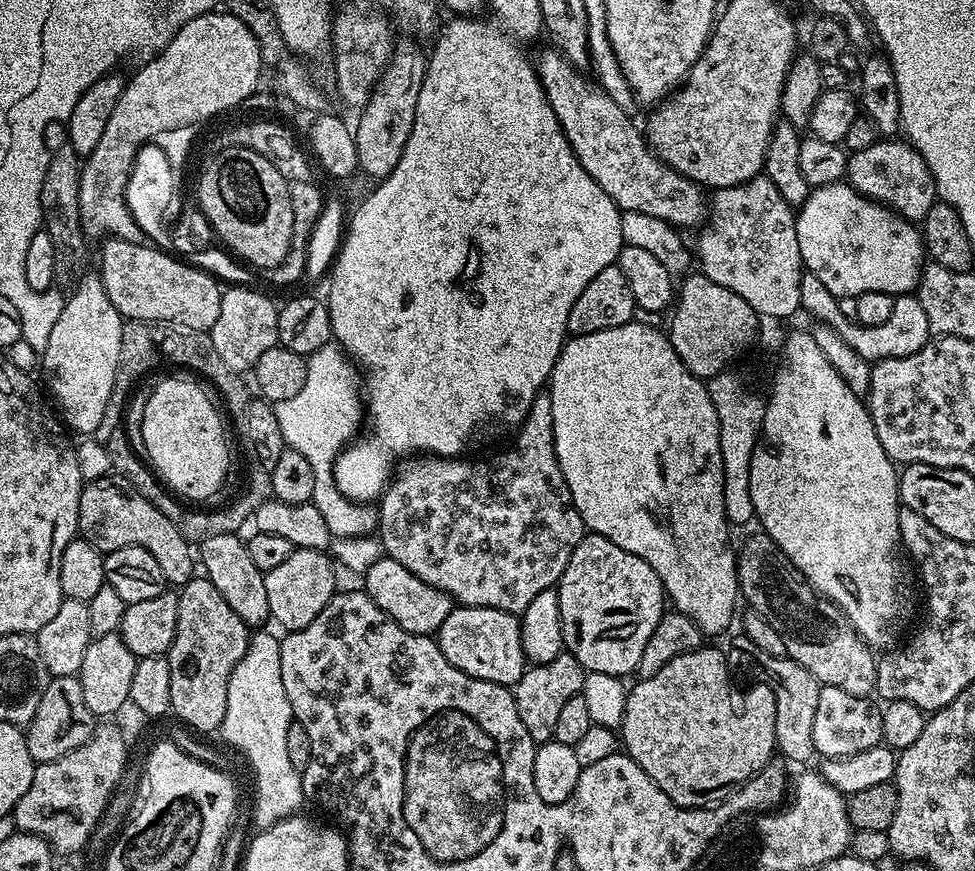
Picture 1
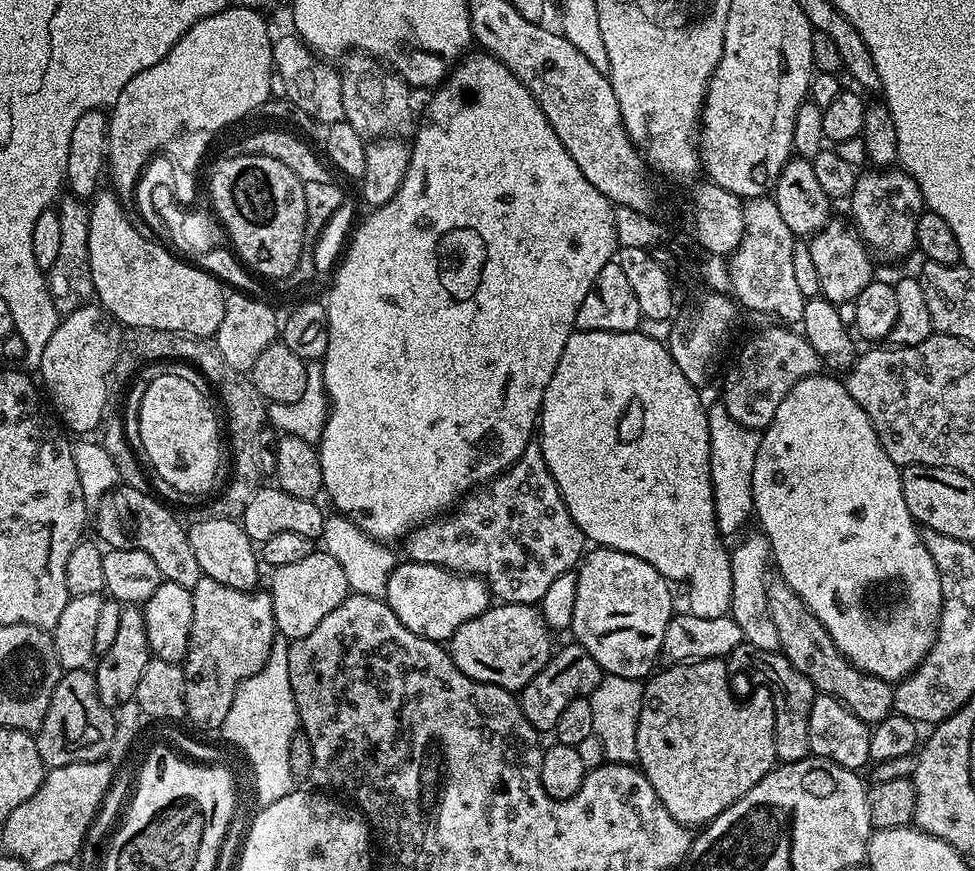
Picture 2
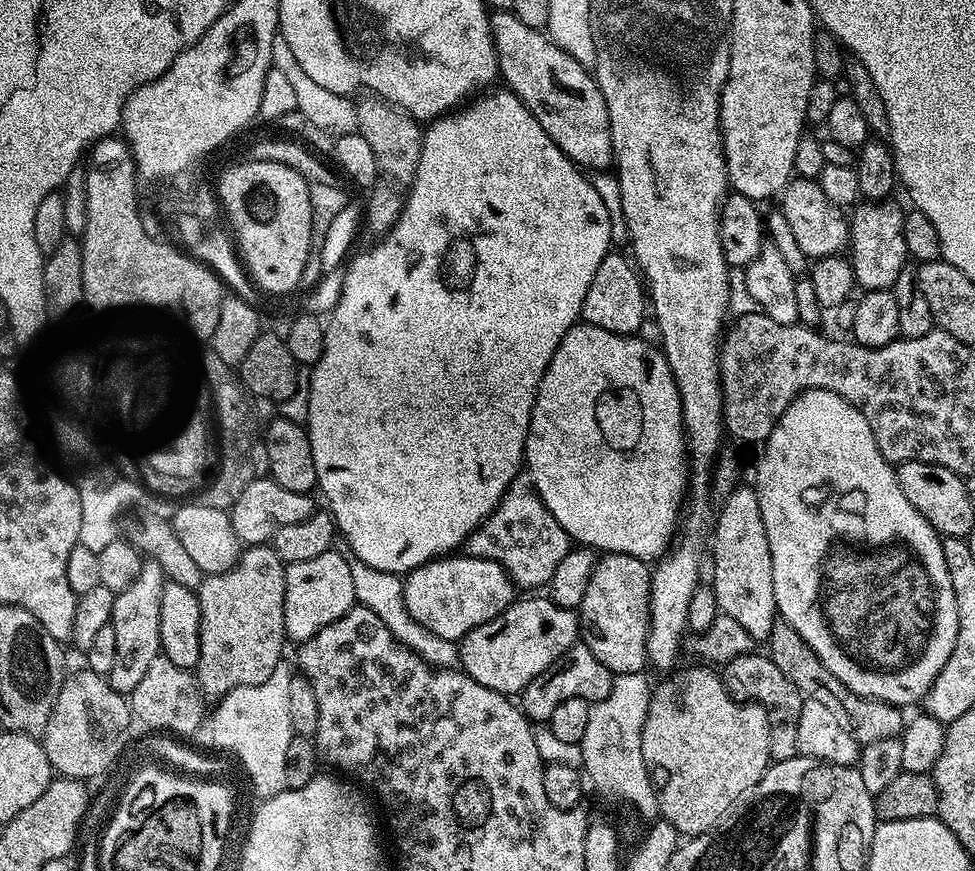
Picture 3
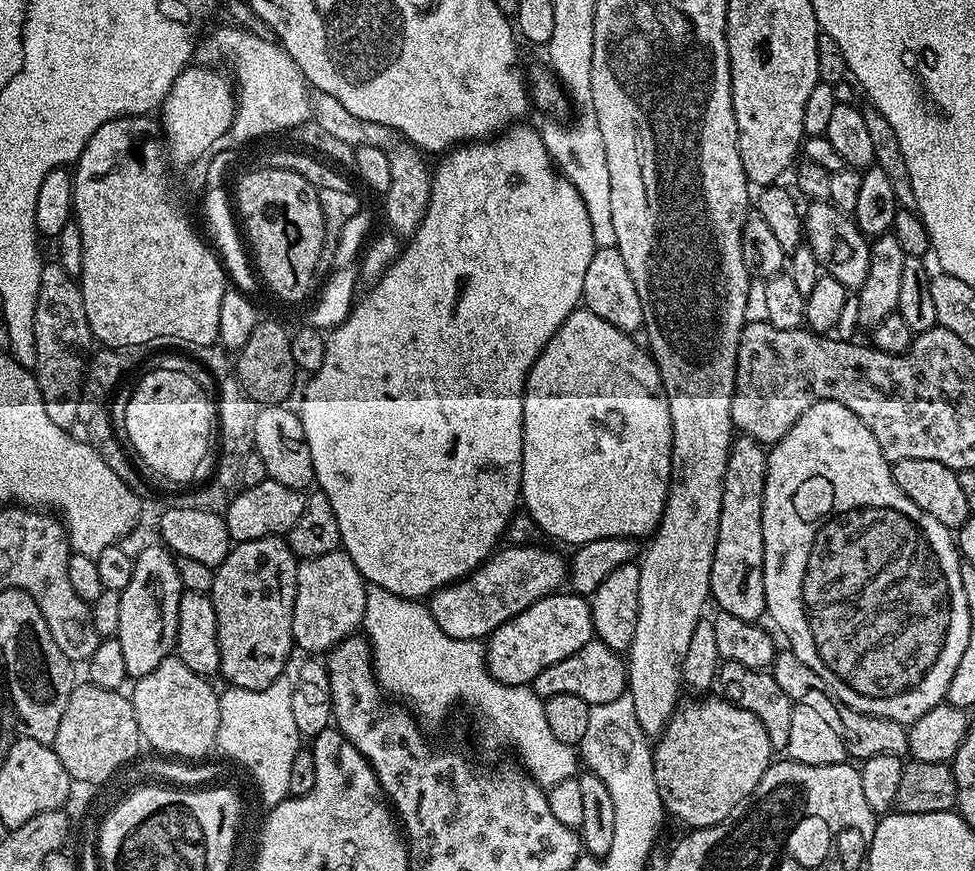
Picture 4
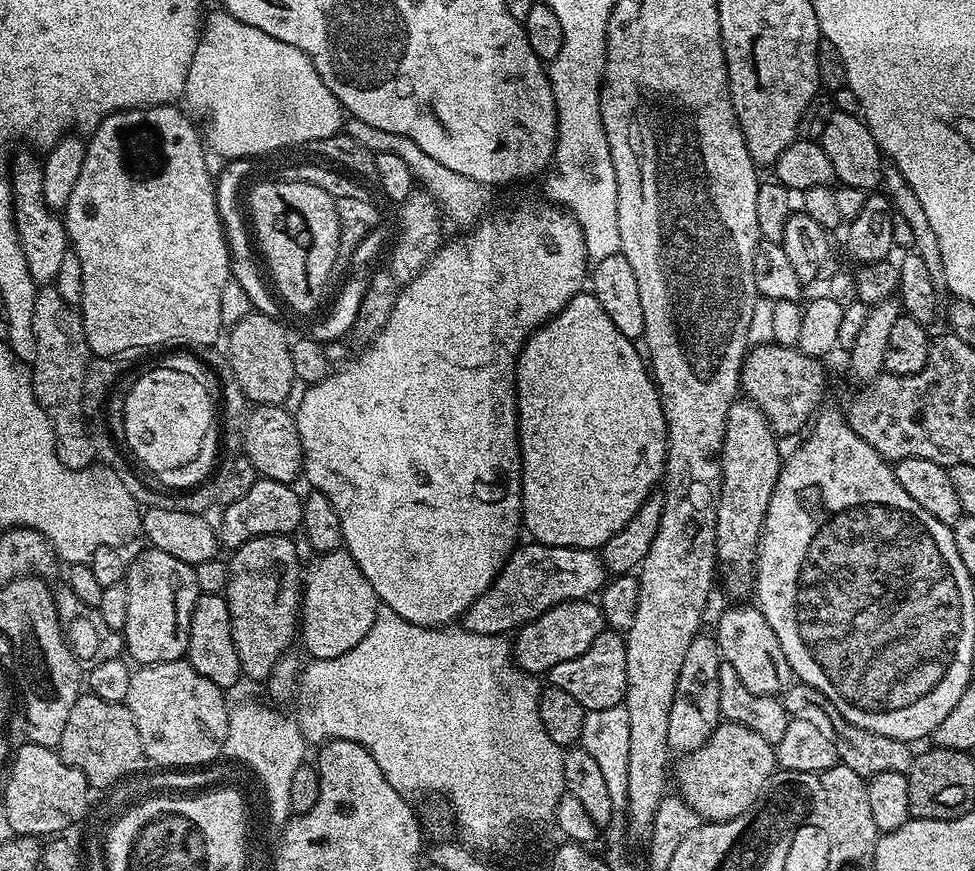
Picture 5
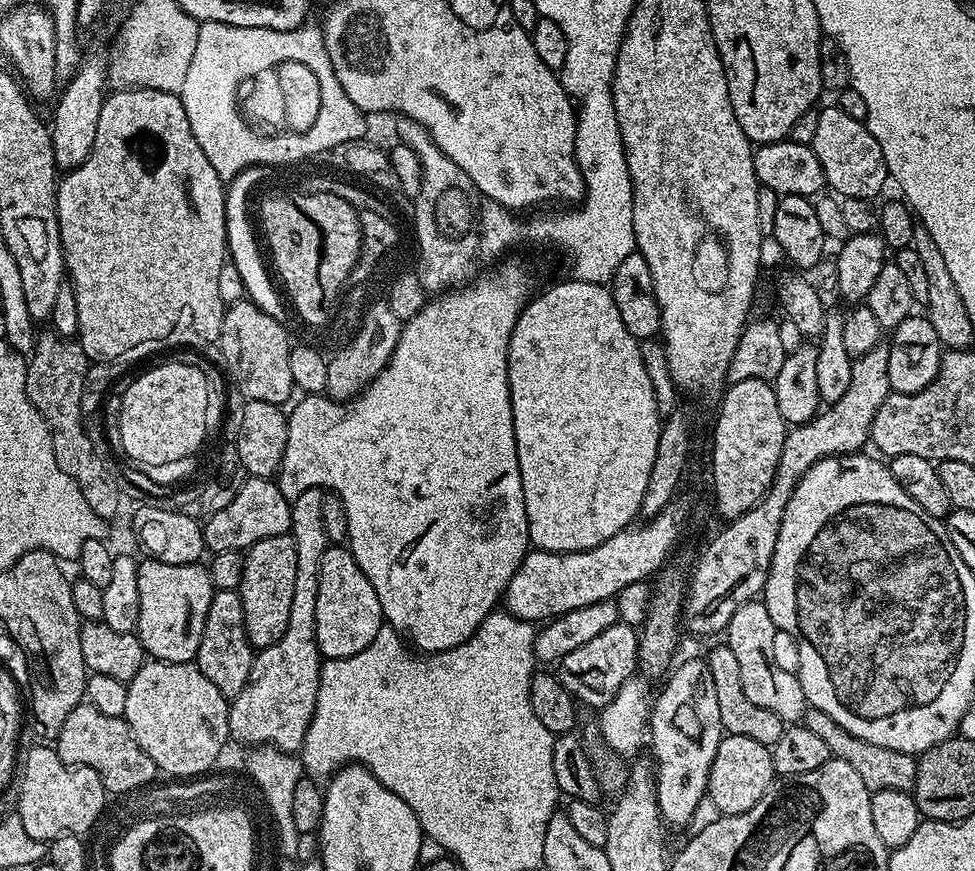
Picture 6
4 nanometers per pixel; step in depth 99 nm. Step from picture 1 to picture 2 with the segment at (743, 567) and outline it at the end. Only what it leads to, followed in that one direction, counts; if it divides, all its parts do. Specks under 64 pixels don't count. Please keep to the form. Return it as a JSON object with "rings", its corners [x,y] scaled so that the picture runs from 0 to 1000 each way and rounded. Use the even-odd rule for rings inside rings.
{"rings":[[[799,664],[793,665],[788,672],[788,690],[790,710],[794,710],[794,719],[798,719],[800,747],[818,770],[831,778],[838,796],[862,804],[891,834],[898,832],[916,816],[916,786],[905,778],[888,774],[883,767],[877,767],[859,746],[859,742],[855,742],[855,732],[851,732],[837,706],[825,695],[818,682],[814,682],[814,677],[810,677],[808,670]]]}

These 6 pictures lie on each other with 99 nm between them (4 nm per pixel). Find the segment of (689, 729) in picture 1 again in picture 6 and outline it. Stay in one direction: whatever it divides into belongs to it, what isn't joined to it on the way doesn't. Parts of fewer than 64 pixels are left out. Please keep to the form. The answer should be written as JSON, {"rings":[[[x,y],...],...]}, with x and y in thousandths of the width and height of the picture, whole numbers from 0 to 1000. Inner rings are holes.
{"rings":[[[744,844],[728,879],[724,912],[732,918],[734,927],[742,936],[761,935],[769,930],[769,925],[773,925],[773,921],[777,921],[782,912],[786,912],[793,894],[792,865],[789,855],[773,852],[773,847]]]}

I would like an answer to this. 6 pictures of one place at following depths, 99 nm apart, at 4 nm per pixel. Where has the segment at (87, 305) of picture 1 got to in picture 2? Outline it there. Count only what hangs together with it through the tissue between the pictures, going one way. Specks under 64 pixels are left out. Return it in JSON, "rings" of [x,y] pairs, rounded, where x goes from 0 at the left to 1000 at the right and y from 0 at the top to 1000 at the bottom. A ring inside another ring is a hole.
{"rings":[[[91,347],[80,356],[69,359],[55,383],[51,383],[51,393],[40,401],[40,440],[51,464],[53,458],[52,467],[55,473],[57,467],[56,476],[71,497],[94,498],[96,489],[101,489],[110,457],[110,436],[117,425],[118,412],[121,411],[124,382],[124,373],[106,354]]]}

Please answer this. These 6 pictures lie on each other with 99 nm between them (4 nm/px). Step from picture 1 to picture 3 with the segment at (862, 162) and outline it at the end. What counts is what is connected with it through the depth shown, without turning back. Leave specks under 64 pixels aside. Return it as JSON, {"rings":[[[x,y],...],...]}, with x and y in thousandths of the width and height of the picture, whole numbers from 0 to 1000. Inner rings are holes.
{"rings":[[[886,232],[872,248],[874,320],[877,330],[886,335],[914,332],[918,327],[921,315],[933,299],[927,272],[929,243],[928,240],[925,241],[921,235],[915,233]]]}

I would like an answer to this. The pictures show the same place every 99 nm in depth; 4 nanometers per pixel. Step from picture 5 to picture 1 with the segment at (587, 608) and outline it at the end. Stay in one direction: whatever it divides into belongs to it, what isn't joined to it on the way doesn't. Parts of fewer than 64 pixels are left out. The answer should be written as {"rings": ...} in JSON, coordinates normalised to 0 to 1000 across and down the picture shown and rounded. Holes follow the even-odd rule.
{"rings":[[[468,696],[462,705],[457,705],[457,714],[453,714],[445,734],[453,751],[457,751],[457,755],[467,767],[482,774],[488,781],[528,788],[539,769],[533,707],[530,704],[506,698]]]}

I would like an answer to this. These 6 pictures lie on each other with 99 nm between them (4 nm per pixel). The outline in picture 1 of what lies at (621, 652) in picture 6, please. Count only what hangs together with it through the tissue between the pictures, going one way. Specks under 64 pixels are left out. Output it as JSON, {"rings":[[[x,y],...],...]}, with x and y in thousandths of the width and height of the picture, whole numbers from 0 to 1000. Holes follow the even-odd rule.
{"rings":[[[575,746],[564,760],[546,762],[535,774],[535,778],[527,788],[531,824],[535,824],[535,834],[539,834],[539,843],[553,856],[566,848],[568,834],[572,830],[572,819],[576,811],[585,806],[585,801],[596,798],[601,773],[599,767],[581,746]]]}

